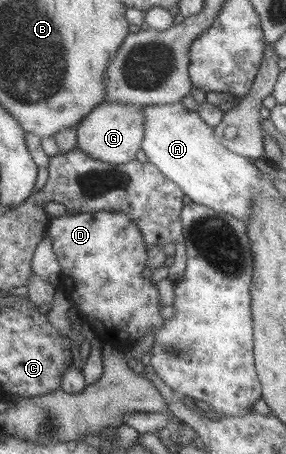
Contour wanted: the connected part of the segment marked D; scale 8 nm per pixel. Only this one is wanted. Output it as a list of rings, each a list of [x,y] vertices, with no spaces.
[[[95,211],[76,215],[64,214],[60,217],[49,218],[47,223],[48,226],[46,232],[49,238],[51,238],[51,248],[53,248],[53,253],[59,262],[62,274],[61,284],[59,287],[71,305],[76,309],[81,322],[85,322],[88,325],[88,327],[93,331],[94,336],[101,341],[103,345],[109,344],[118,350],[128,350],[132,347],[129,345],[129,342],[138,343],[139,339],[142,338],[146,332],[151,331],[154,333],[157,328],[161,328],[161,324],[163,324],[163,320],[165,319],[163,319],[159,314],[159,310],[163,306],[160,303],[160,295],[156,289],[156,285],[150,283],[149,280],[146,280],[145,277],[141,276],[141,271],[143,271],[147,265],[147,247],[143,242],[141,231],[139,231],[137,226],[135,226],[125,215],[117,214],[113,211]]]

